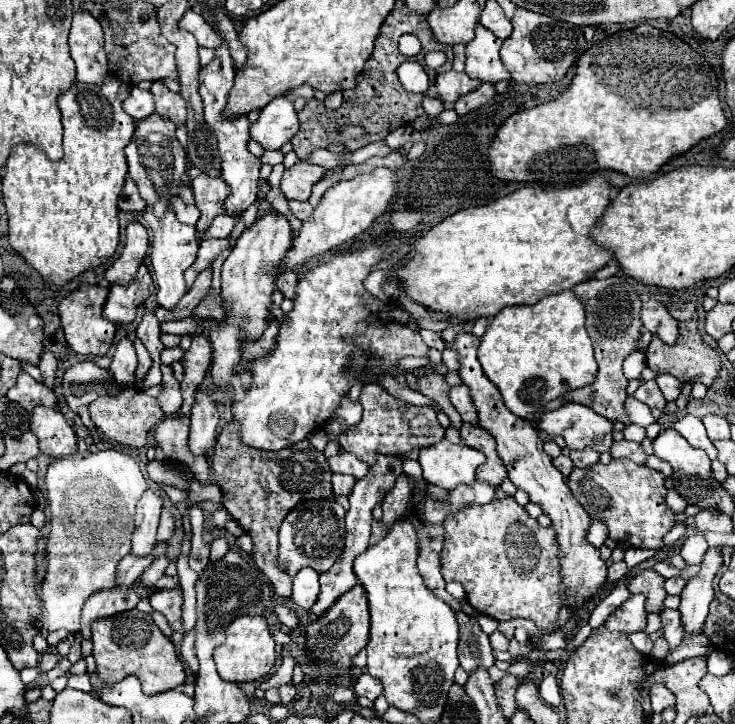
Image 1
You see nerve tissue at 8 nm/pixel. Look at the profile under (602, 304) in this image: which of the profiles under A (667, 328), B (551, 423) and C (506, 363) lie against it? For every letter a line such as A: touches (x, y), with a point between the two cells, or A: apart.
A: touches (640, 315)
B: touches (591, 409)
C: touches (590, 340)

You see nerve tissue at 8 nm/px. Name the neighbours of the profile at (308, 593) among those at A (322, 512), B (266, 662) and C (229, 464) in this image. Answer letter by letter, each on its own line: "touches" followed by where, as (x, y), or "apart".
A: touches (309, 567)
B: apart
C: touches (291, 586)

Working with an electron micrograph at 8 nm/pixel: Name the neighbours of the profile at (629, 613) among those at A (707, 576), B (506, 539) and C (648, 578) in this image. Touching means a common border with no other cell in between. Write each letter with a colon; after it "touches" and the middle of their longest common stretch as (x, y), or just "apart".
A: apart
B: apart
C: touches (644, 599)

